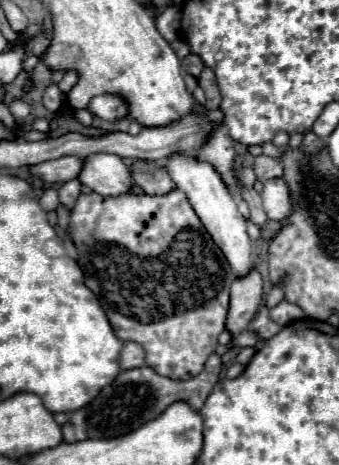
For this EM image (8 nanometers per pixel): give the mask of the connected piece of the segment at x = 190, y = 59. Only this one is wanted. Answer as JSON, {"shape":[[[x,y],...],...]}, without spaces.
{"shape":[[[190,53],[190,55],[186,55],[186,57],[182,59],[182,67],[184,67],[184,71],[188,71],[190,75],[200,77],[200,73],[202,73],[202,69],[204,69],[204,63],[202,63],[202,59],[200,59],[196,53]]]}

